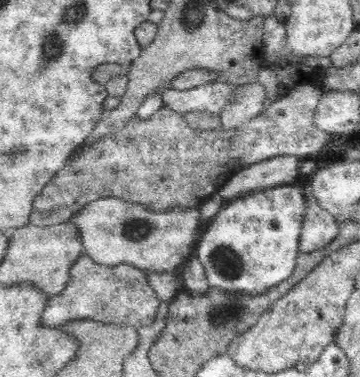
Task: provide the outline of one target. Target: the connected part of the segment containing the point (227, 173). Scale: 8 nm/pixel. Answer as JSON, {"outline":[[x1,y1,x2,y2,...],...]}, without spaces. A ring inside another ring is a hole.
{"outline":[[300,85,292,93,276,99,265,113,236,129,216,127,200,131,190,127,184,115,166,107,158,109,150,119,134,117,120,131,96,143,85,143,72,153,66,165,36,195,29,224,65,223,81,207,102,198,142,203,150,211,172,211,176,207,183,211,194,209,249,165,278,155,298,155,304,159,342,137,314,125,315,107,322,94,314,85],[170,171,172,175,176,173,174,183,160,183,170,181]]}

